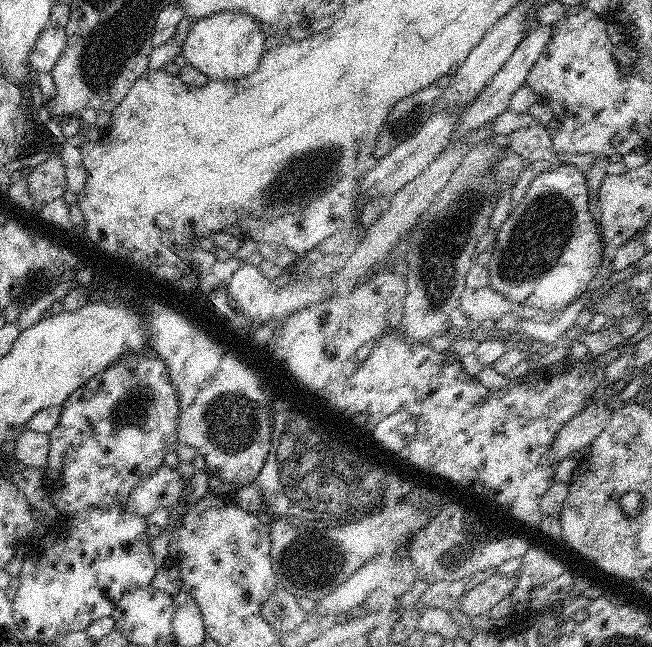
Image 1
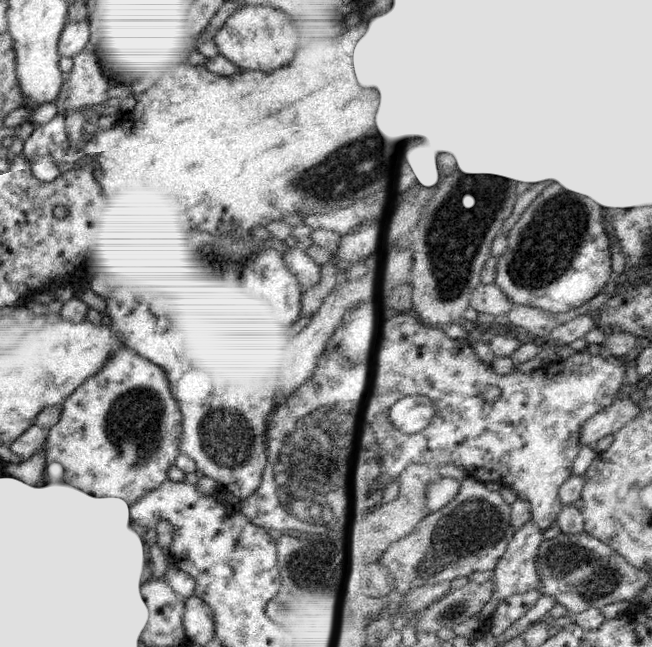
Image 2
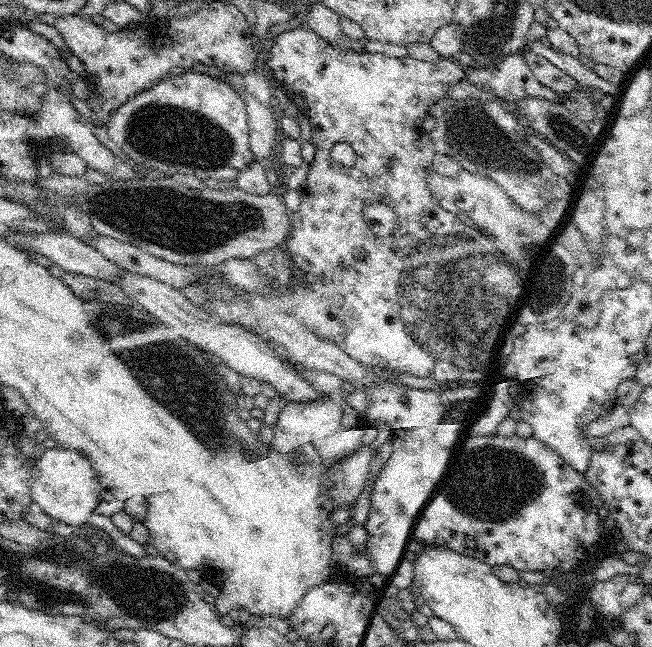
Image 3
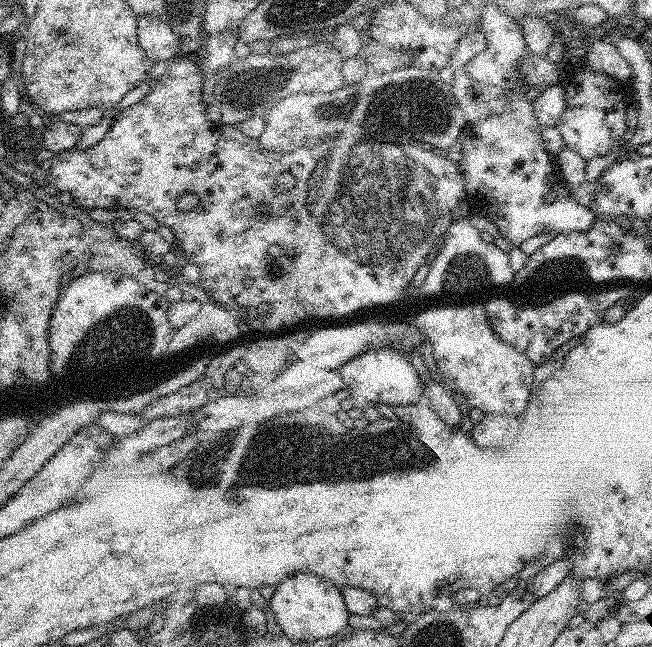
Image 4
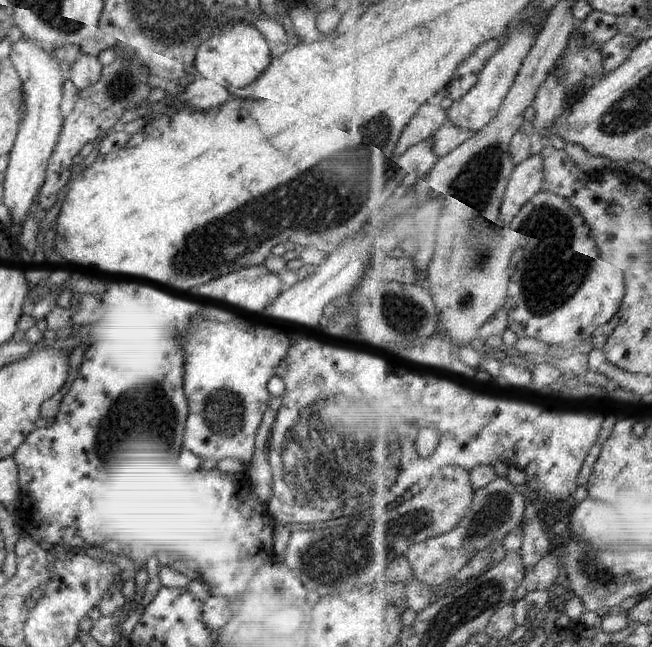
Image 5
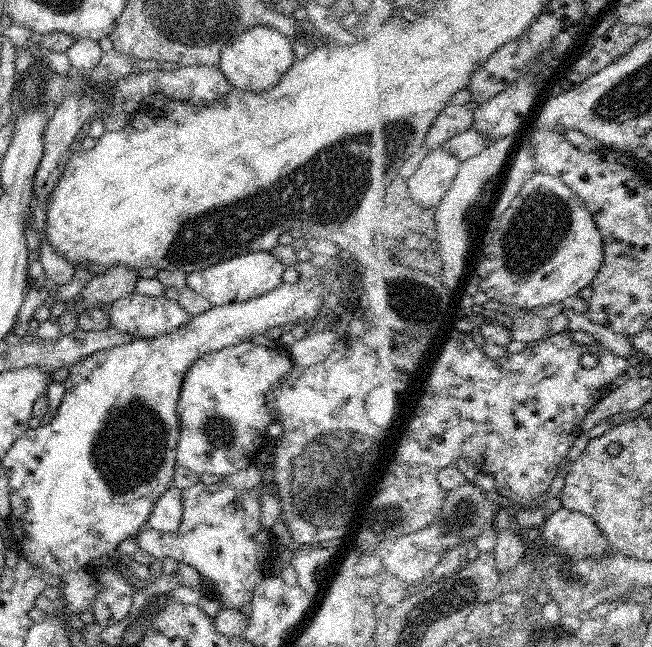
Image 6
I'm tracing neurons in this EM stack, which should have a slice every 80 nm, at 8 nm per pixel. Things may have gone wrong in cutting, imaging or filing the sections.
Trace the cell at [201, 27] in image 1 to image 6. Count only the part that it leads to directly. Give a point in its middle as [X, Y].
[254, 61]

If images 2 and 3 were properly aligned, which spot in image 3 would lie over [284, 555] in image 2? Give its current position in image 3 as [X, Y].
[537, 321]

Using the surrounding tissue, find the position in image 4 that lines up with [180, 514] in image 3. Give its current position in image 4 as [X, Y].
[385, 574]

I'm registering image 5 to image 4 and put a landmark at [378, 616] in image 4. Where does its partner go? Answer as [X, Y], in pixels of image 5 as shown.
[188, 85]

